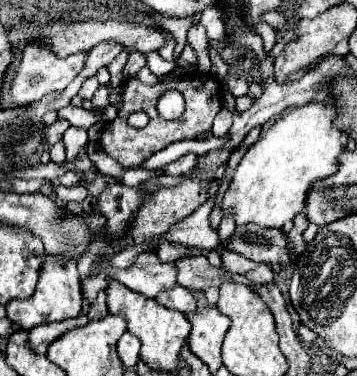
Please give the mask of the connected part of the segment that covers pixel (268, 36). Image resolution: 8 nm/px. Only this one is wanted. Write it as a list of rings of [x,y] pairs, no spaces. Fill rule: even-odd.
[[[265,22],[258,23],[256,25],[256,29],[263,40],[264,50],[265,50],[266,56],[268,56],[269,52],[272,50],[272,48],[276,43],[275,29]]]

